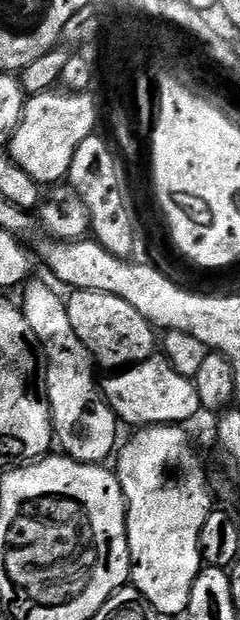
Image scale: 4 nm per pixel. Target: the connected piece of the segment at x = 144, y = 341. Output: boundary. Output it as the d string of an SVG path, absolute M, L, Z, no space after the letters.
M72 290L69 295L66 301L70 322L74 324L74 332L78 332L78 340L82 340L91 352L97 367L105 366L108 372L119 372L146 362L157 353L157 331L148 323L146 316L142 316L142 312L137 312L131 304L126 304L126 300L110 296L110 292L89 290Z

